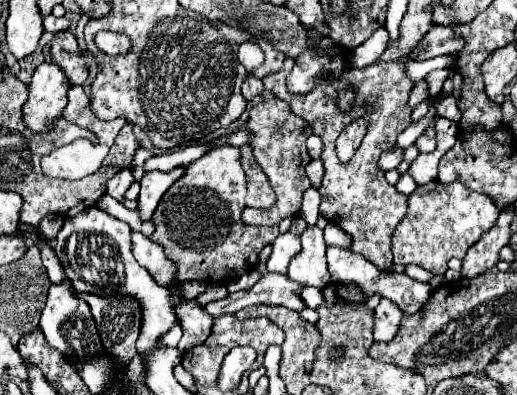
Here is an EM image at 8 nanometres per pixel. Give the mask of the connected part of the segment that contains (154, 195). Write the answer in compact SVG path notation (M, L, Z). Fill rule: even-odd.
M175 168L171 172L147 172L141 180L141 192L137 198L137 212L141 220L151 220L161 196L183 176L185 168Z

